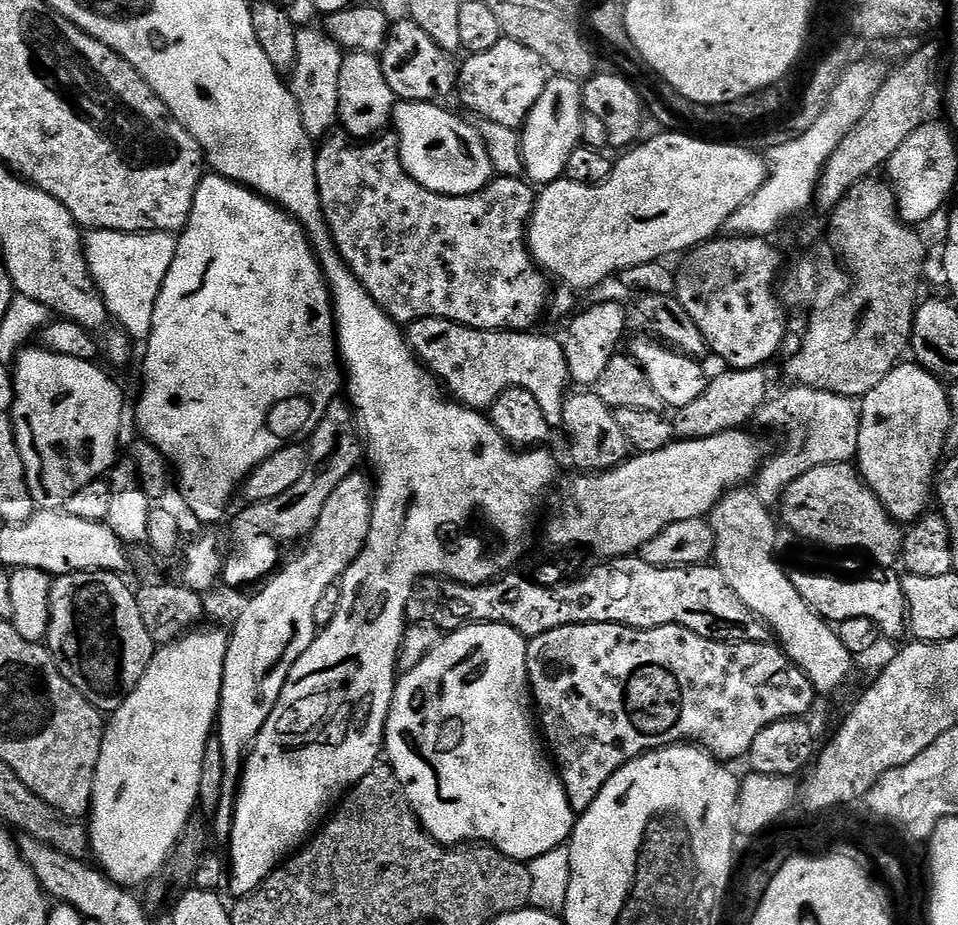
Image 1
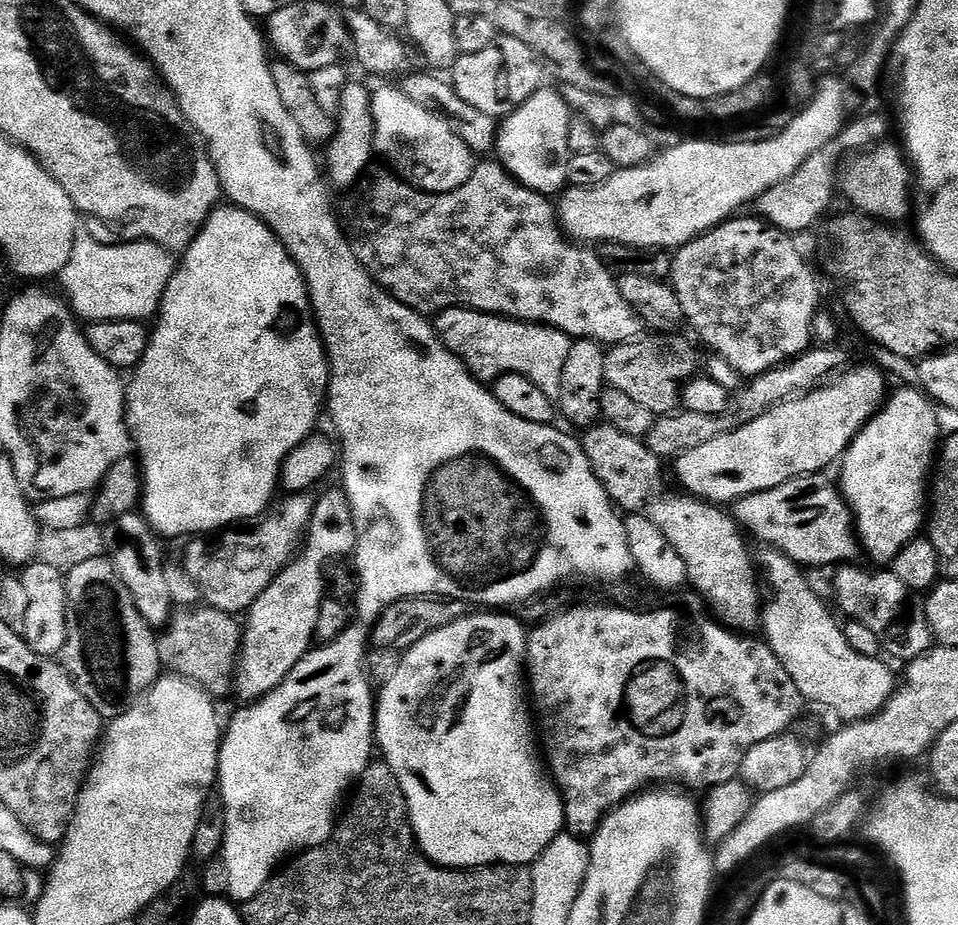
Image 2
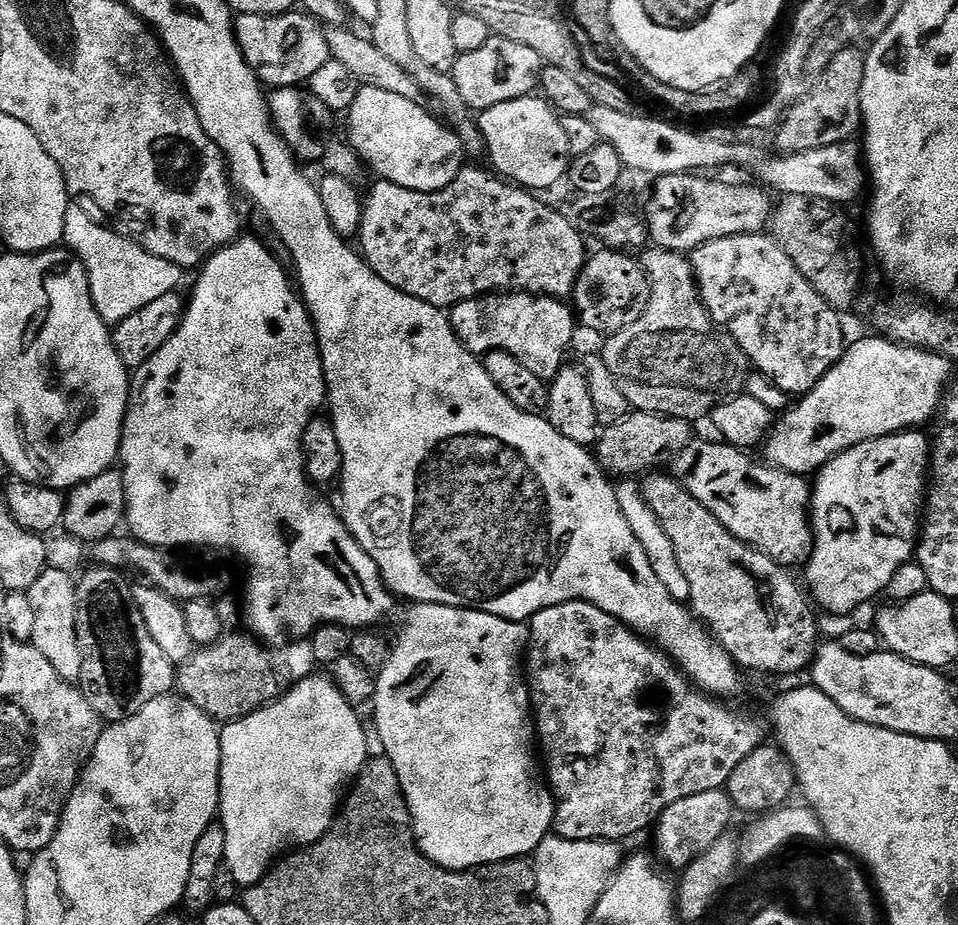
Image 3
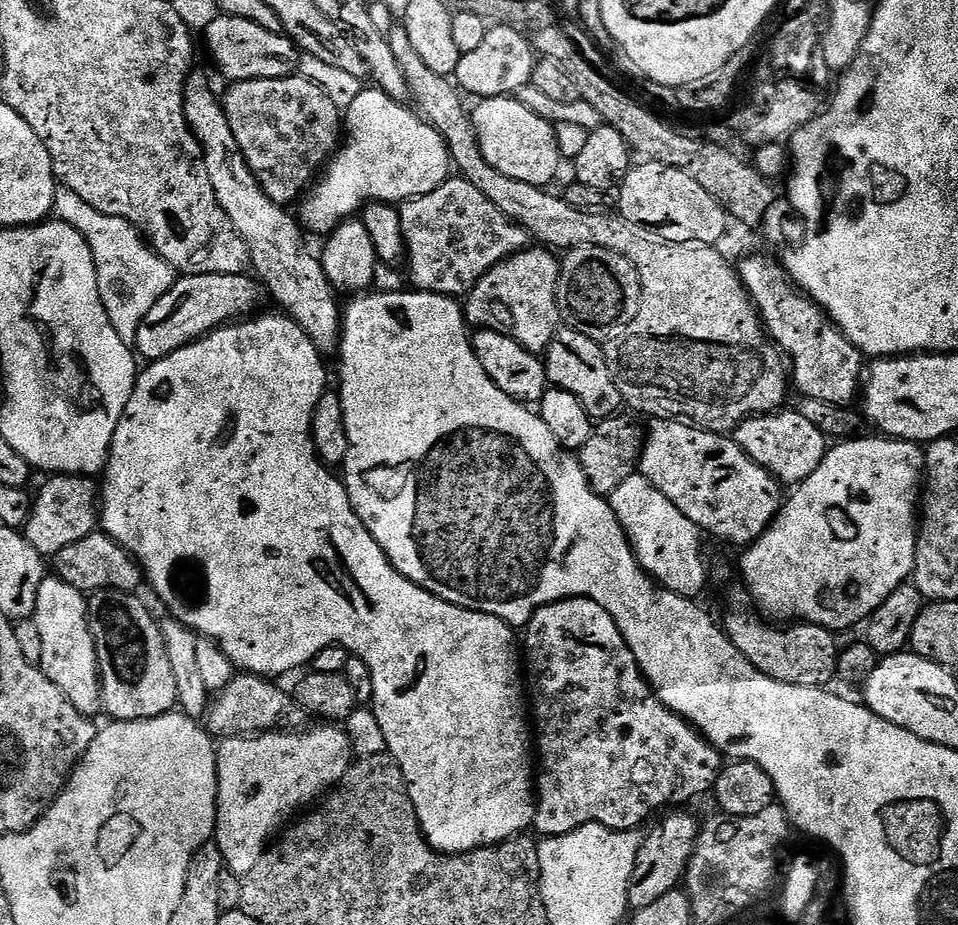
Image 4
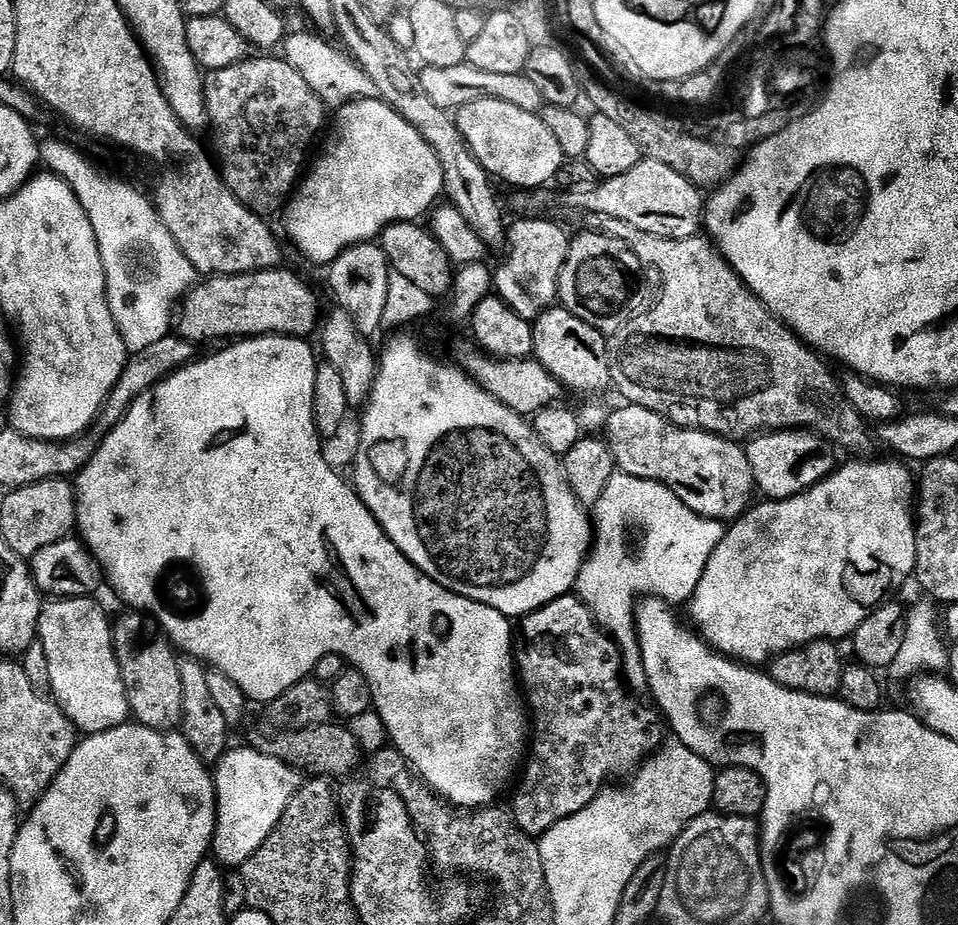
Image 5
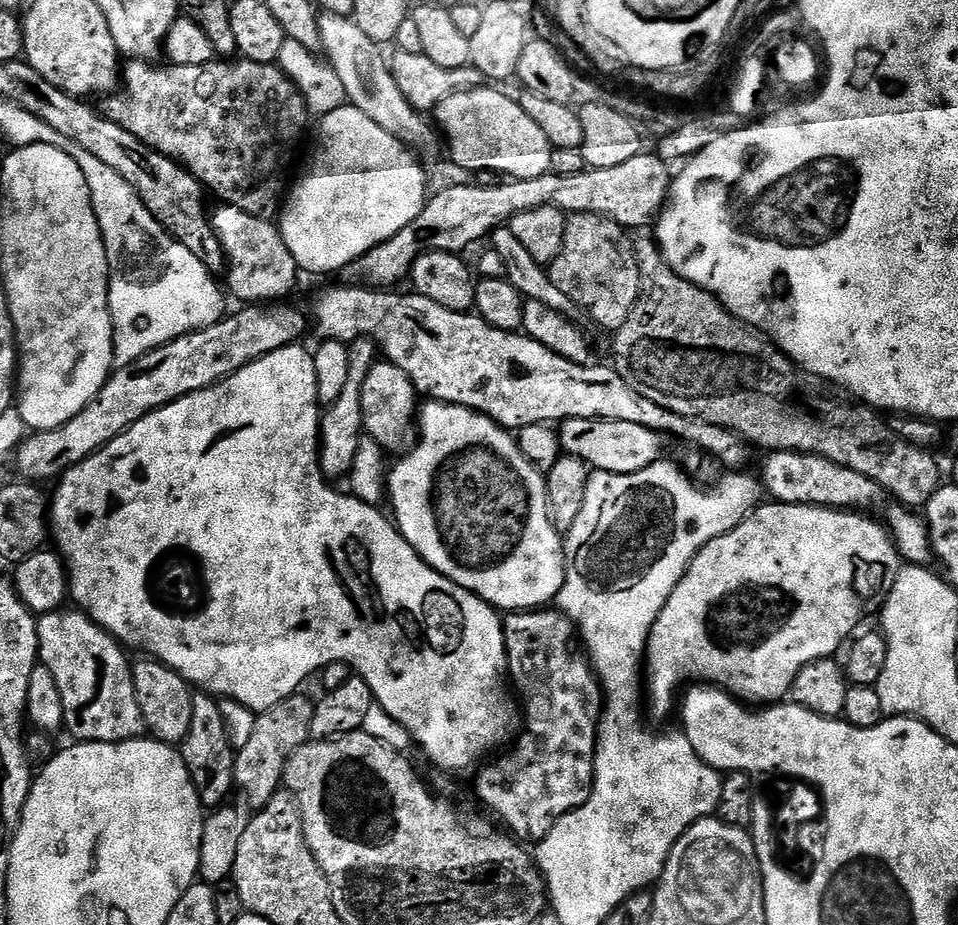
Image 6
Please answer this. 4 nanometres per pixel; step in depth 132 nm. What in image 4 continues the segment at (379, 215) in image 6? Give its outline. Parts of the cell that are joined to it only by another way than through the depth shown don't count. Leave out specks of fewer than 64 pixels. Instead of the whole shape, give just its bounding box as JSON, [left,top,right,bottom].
[298,86,449,234]

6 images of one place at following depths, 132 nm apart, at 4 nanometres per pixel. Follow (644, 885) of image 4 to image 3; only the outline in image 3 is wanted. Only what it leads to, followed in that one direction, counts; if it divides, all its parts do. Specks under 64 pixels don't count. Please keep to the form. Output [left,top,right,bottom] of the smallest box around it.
[654,790,734,869]

